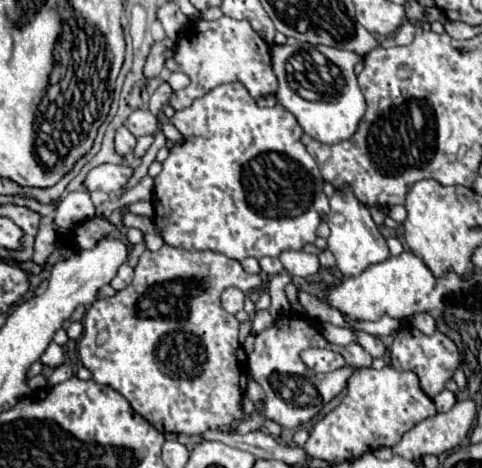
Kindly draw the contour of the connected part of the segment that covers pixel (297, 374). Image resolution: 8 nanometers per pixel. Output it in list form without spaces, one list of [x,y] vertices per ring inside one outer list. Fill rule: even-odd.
[[[299,317],[295,321],[295,325],[297,323],[299,323],[299,327],[291,327],[289,321],[279,319],[273,327],[265,329],[263,333],[257,335],[255,349],[253,349],[253,353],[249,353],[251,377],[265,391],[265,415],[269,419],[273,419],[275,423],[279,423],[281,427],[287,427],[287,429],[297,429],[303,423],[307,423],[309,419],[313,419],[323,409],[325,403],[329,403],[335,395],[339,395],[347,387],[349,377],[357,369],[367,369],[367,367],[371,367],[371,361],[373,361],[371,355],[359,343],[337,347],[337,345],[331,345],[323,337],[317,323],[313,323],[309,319],[303,319],[303,317]],[[309,347],[331,349],[331,351],[341,353],[345,357],[345,367],[341,367],[333,373],[315,373],[315,371],[311,371],[299,359],[299,353],[309,349]]]

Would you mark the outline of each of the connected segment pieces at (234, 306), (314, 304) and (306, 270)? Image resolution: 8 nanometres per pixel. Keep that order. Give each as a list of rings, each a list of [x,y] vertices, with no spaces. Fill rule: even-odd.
[[[229,287],[229,289],[225,289],[223,295],[221,295],[221,307],[223,307],[227,313],[237,313],[237,311],[243,309],[243,299],[245,299],[243,291],[239,291],[239,289],[235,289],[235,287]]]
[[[299,289],[297,301],[299,301],[299,305],[301,305],[313,319],[317,319],[317,321],[321,321],[321,323],[327,321],[327,323],[333,323],[333,325],[349,327],[349,325],[345,323],[345,319],[343,319],[343,315],[341,315],[339,309],[335,309],[335,307],[331,307],[329,303],[317,299],[315,295],[311,295],[311,293]]]
[[[283,251],[279,255],[279,261],[293,277],[311,277],[319,271],[317,255],[309,255],[303,251]]]

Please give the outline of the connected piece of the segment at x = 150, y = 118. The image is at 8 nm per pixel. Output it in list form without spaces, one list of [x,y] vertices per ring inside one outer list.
[[[137,109],[129,115],[129,119],[125,121],[125,127],[135,135],[135,137],[143,137],[143,135],[153,135],[159,129],[159,119],[155,115],[151,115],[147,109]]]

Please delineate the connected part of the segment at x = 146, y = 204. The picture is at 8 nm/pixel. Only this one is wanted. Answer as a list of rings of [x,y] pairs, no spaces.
[[[137,201],[137,203],[131,203],[131,205],[129,205],[129,211],[131,211],[133,215],[145,215],[145,217],[153,217],[153,215],[155,215],[151,201]]]

